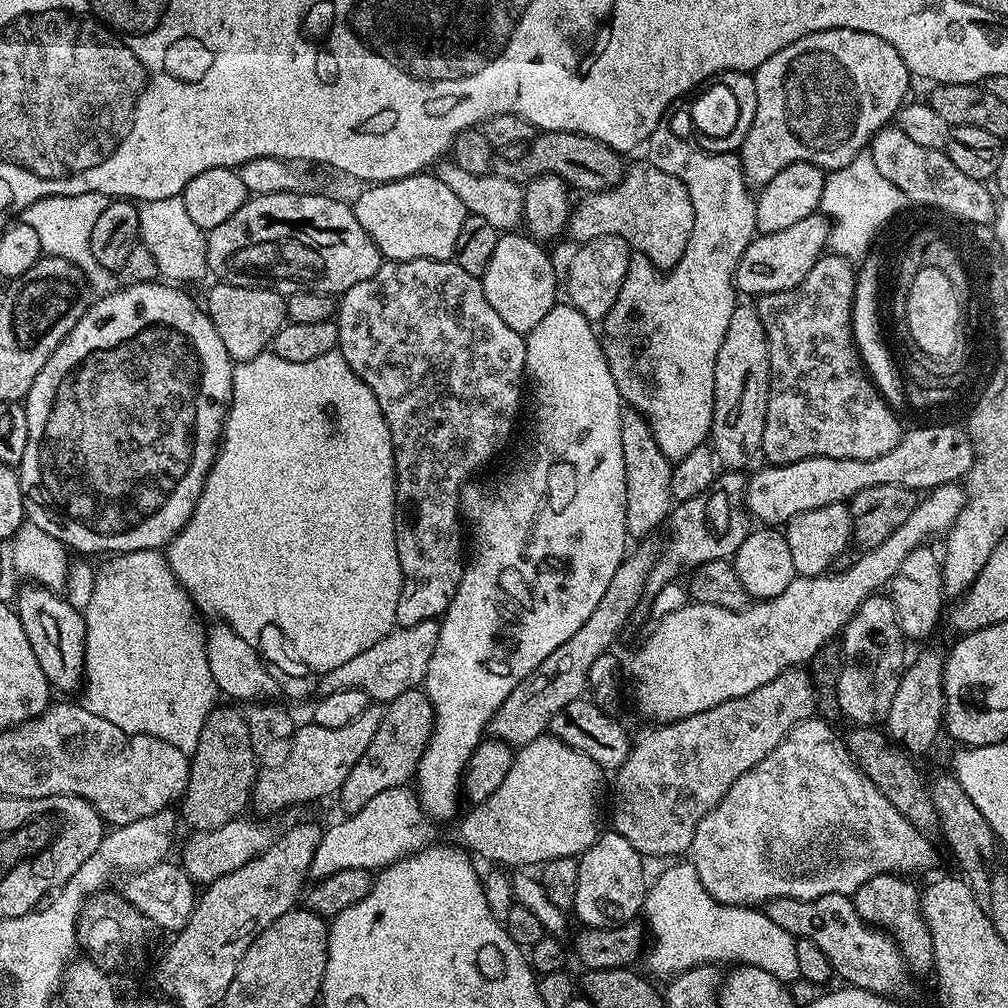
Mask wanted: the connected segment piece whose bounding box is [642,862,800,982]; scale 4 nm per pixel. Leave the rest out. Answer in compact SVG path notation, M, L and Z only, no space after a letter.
M691 862L673 864L676 865L666 869L653 884L651 881L644 897L642 912L645 917L648 915L646 924L651 939L652 936L656 939L653 944L651 941L646 952L647 971L653 977L671 978L698 964L736 960L732 962L740 966L758 966L785 982L800 978L797 937L770 922L767 911L759 907L718 903L702 886Z

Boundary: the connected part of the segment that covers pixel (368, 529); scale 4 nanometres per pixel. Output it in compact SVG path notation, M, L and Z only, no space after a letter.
M271 350L249 360L239 361L232 369L232 401L228 404L228 416L224 419L224 435L216 461L208 471L202 494L194 508L188 524L166 545L170 570L178 582L192 597L192 603L205 617L216 616L217 621L230 625L242 638L250 642L259 641L260 631L273 624L290 638L295 659L305 669L316 674L343 666L350 658L358 658L362 650L370 650L378 638L397 627L396 611L402 590L404 575L398 562L396 545L396 467L390 426L382 414L378 398L350 370L346 358L338 350L310 358L310 362L286 362Z

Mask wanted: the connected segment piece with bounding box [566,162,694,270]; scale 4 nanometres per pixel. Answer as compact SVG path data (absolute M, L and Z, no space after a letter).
M641 162L637 168L629 167L615 186L606 192L594 192L583 197L584 200L575 205L568 218L567 235L573 236L576 242L588 241L599 236L616 235L622 237L632 250L646 254L650 262L658 269L672 268L682 258L686 250L686 242L690 242L690 230L694 230L694 206L690 202L690 194L674 174L666 174L666 170L658 170L654 165Z

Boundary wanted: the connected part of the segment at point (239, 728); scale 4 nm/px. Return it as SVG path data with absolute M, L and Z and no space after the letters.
M217 706L206 718L198 746L190 756L188 785L178 804L178 812L192 830L218 830L226 822L237 819L252 799L252 785L256 783L258 761L252 748L250 730L243 711L236 706Z

